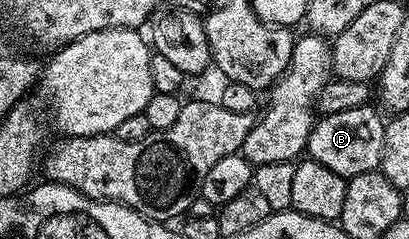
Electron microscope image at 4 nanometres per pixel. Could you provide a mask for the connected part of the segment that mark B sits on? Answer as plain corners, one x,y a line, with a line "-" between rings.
366,105
320,116
309,134
308,158
319,161
319,165
327,165
331,173
346,177
378,170
383,157
386,120
380,119
371,108
372,106

